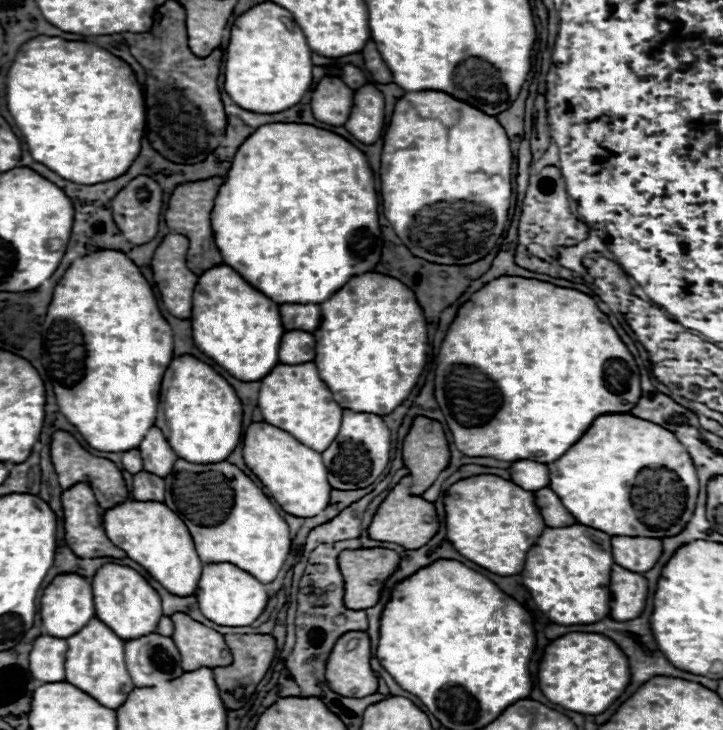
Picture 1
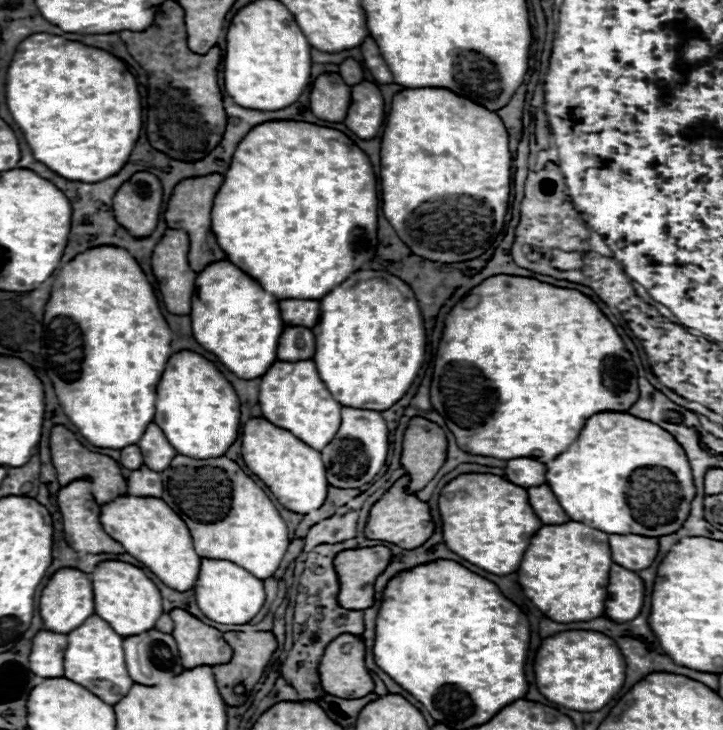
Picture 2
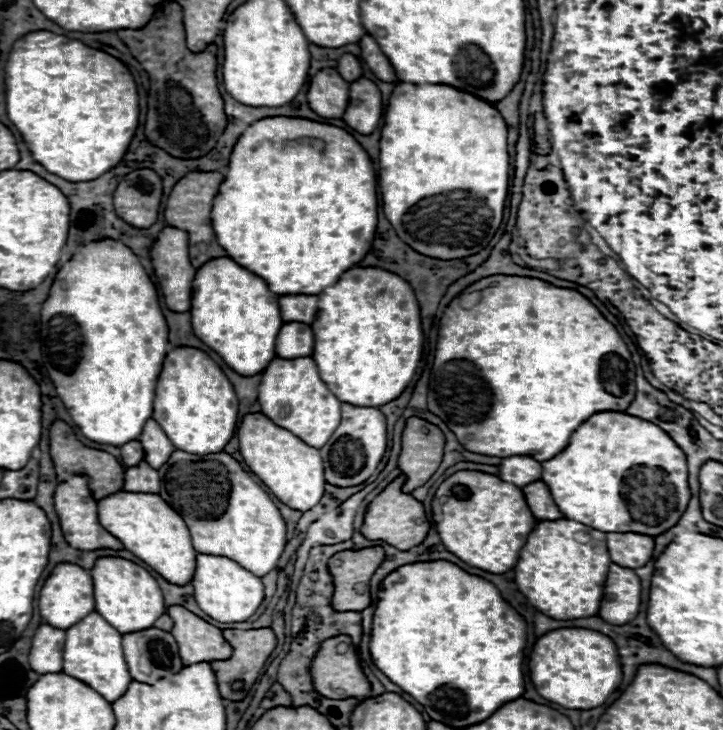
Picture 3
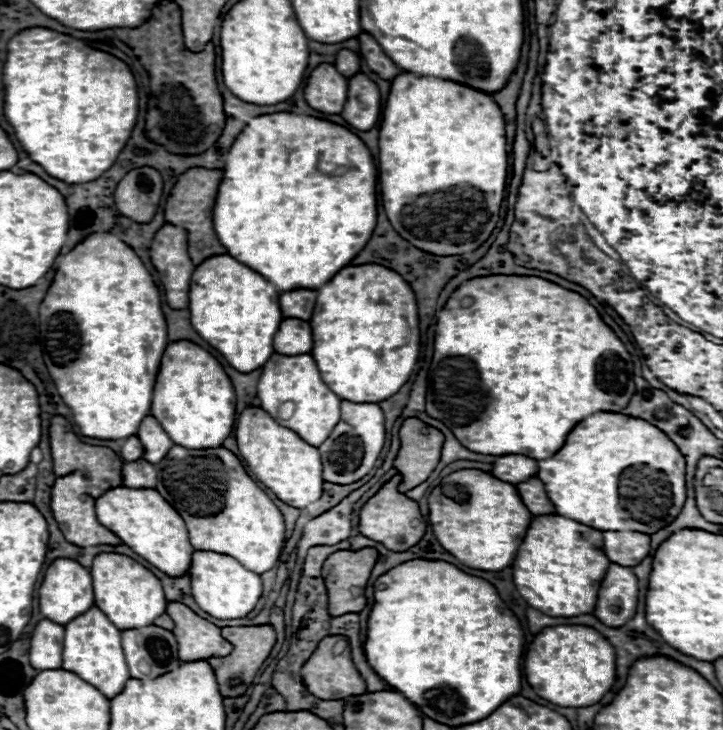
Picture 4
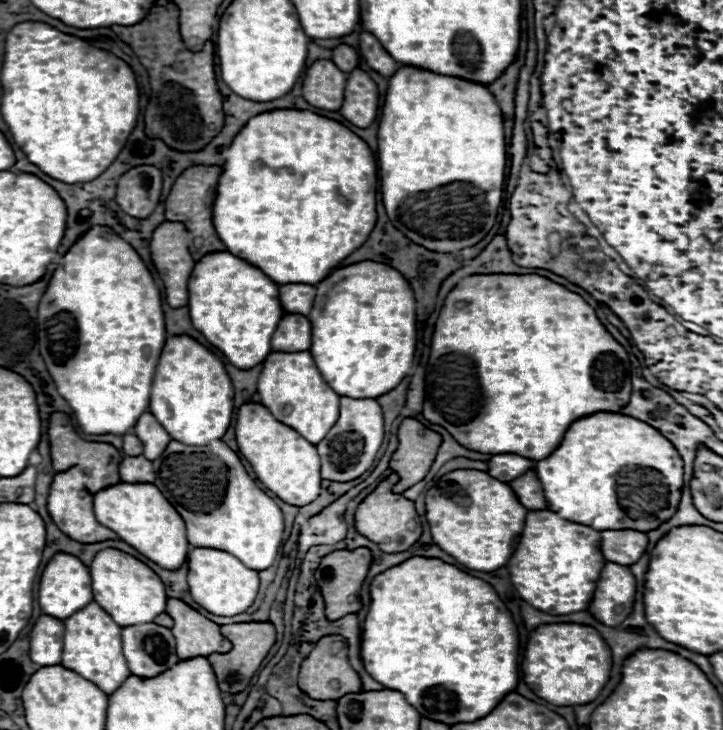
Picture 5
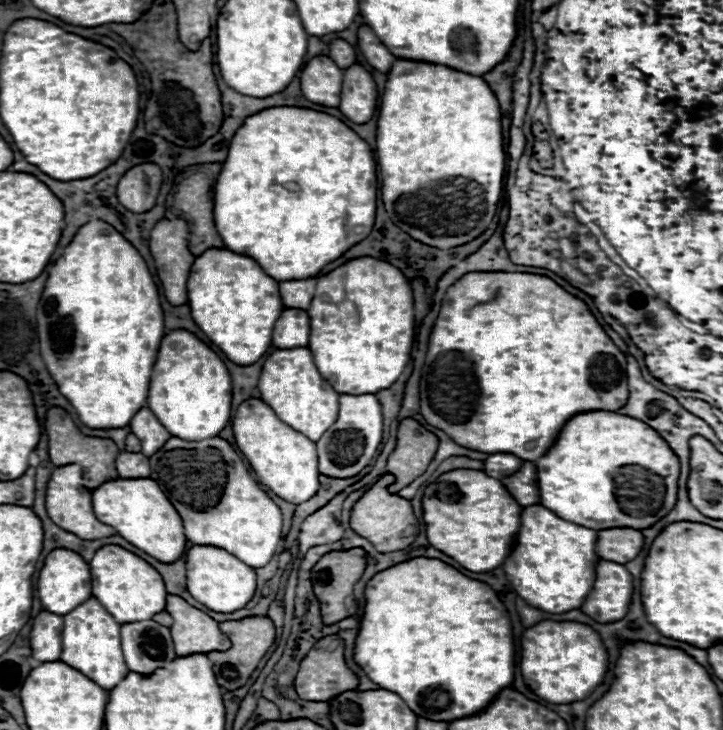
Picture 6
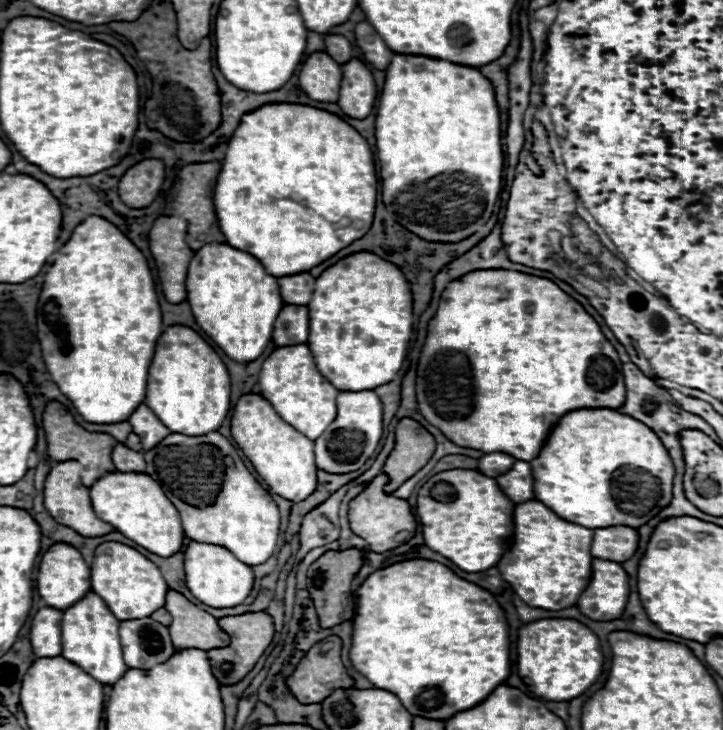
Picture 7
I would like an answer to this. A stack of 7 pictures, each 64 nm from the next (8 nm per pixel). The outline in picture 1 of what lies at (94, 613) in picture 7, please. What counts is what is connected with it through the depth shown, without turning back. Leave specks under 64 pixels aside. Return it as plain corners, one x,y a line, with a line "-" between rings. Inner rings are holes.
92,618
90,624
86,624
82,632
78,632
78,636
72,636
68,640
66,682
74,684
110,710
118,710
126,702
128,694
134,690
124,664
124,642
98,618

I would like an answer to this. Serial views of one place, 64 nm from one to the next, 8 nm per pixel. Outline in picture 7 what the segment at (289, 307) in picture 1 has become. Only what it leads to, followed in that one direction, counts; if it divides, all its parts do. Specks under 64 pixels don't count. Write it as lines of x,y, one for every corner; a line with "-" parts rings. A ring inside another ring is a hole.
296,274
278,278
280,294
284,304
304,304
308,306
314,292
314,278
310,274

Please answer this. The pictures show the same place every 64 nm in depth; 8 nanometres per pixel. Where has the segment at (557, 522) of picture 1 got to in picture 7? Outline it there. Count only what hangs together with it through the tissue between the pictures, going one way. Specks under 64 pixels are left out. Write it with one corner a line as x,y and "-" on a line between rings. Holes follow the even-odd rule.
516,460
512,470
498,476
496,482
498,486
502,486
506,496
510,496
510,500
516,504
534,500
534,476
532,476
530,462

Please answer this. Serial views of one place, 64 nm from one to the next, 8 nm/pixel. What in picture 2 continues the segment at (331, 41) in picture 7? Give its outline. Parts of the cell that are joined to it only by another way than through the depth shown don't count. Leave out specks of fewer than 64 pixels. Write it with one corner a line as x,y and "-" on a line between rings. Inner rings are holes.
348,58
348,60
344,60
344,62
340,64
340,76
344,78
344,82
346,82
348,86
356,86
356,84
360,84
360,82
364,80
362,66
360,66
356,60
352,60
352,58

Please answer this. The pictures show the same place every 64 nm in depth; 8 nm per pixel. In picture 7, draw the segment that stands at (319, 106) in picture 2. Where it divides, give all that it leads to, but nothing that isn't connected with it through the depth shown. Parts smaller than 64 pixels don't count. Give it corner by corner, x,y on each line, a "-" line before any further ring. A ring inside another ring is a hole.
314,52
300,70
300,88
318,102
338,102
342,68
326,52

